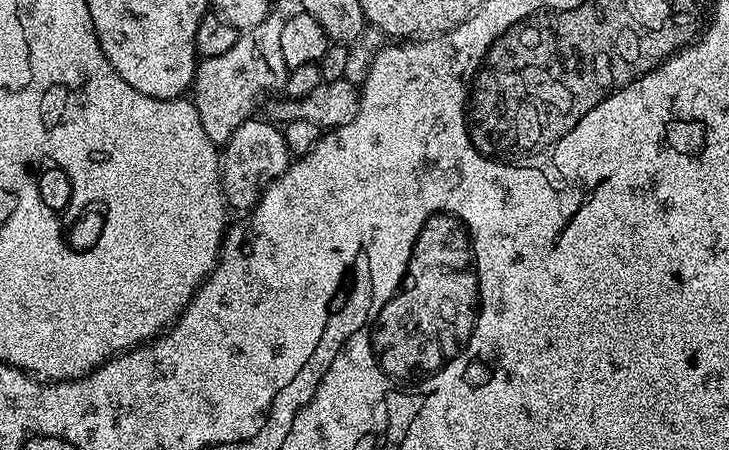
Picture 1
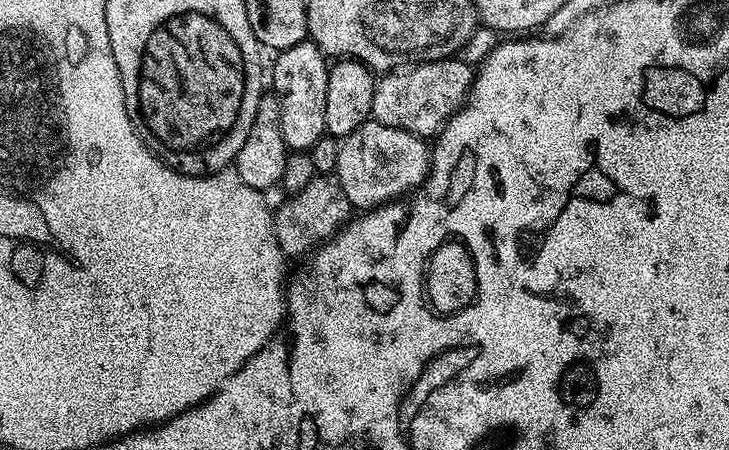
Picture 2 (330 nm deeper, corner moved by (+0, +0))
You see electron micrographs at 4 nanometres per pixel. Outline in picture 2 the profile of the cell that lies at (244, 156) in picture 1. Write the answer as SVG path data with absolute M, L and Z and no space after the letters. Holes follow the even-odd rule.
M324 174L315 175L302 191L291 193L287 199L280 209L275 209L272 233L274 238L278 238L278 246L288 258L300 255L303 257L325 240L332 239L334 233L347 225L354 212L352 203L348 201L339 184Z

